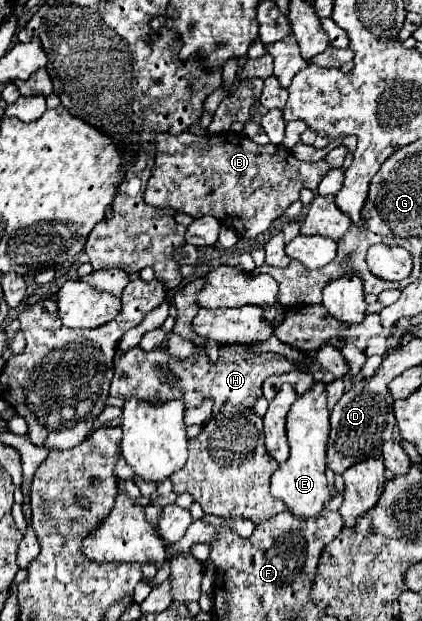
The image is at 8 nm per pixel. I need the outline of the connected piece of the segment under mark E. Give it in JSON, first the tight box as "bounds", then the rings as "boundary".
{"bounds":[271,382,331,518],"boundary":[[[315,382],[303,396],[295,400],[287,414],[287,438],[291,456],[289,462],[283,462],[277,472],[271,476],[271,494],[281,498],[285,506],[299,518],[319,516],[323,504],[331,500],[327,480],[325,480],[325,454],[329,438],[329,408],[325,396],[325,384]]]}

